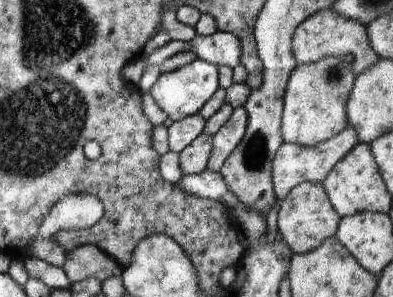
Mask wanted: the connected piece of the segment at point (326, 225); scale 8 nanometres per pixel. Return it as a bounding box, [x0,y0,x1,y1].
[278,182,341,254]

